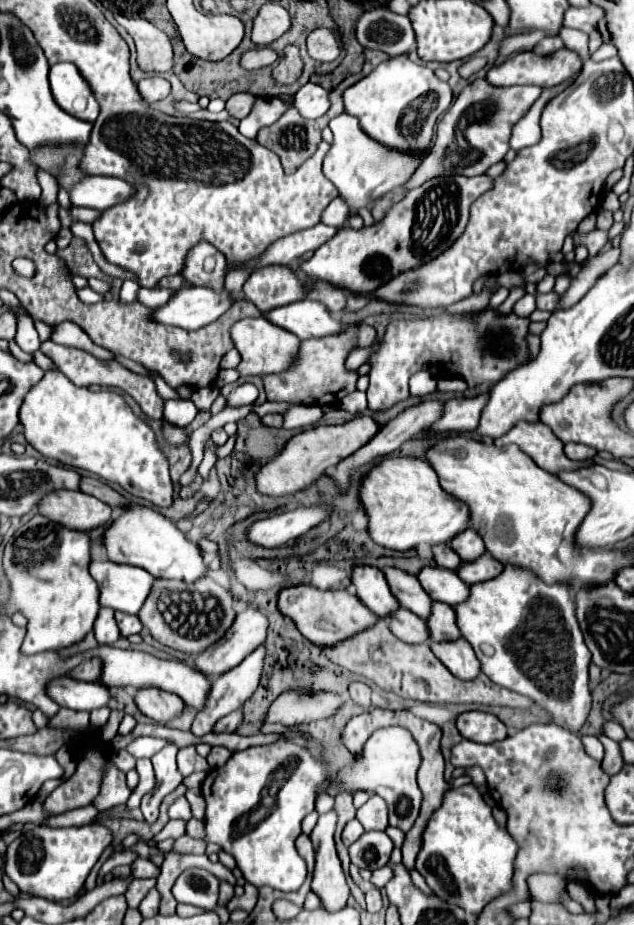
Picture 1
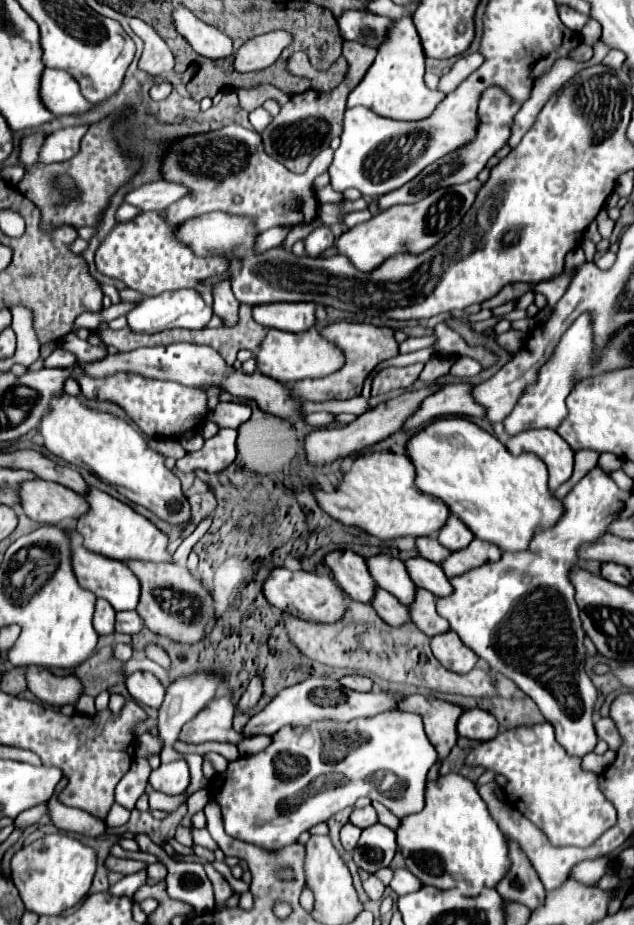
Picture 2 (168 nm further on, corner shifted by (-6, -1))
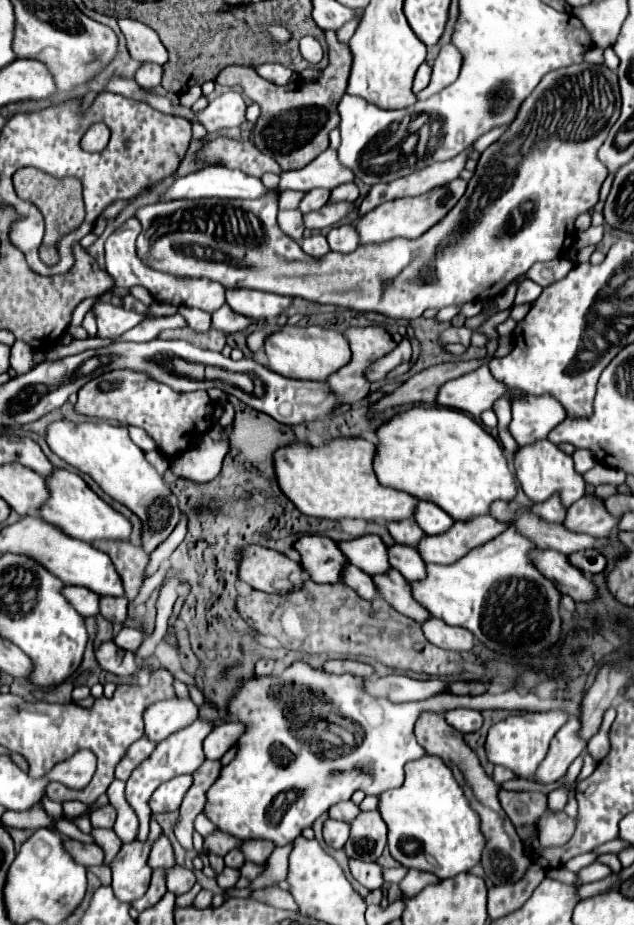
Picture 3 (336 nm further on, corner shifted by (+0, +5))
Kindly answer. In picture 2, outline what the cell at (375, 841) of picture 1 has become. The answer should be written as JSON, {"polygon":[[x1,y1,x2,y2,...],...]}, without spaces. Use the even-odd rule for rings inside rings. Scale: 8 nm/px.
{"polygon":[[376,823,362,831,362,837,354,849,354,863,364,871,374,873,388,867,396,851,396,833,390,827]]}

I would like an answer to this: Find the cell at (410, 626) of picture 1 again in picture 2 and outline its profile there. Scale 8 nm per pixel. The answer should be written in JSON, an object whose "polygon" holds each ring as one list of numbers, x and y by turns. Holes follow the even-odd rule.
{"polygon":[[380,589,380,597,376,597,376,601,372,601,372,607,392,627,400,627,400,625,412,621,410,609,406,605,402,605,400,601,396,601,396,597,392,597,384,589]]}

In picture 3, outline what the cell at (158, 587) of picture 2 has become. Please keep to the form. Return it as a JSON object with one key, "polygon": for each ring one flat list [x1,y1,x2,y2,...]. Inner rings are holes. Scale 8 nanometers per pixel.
{"polygon":[[94,541,92,547,110,555,118,575,122,577,126,597,132,601,142,585,142,573,146,569,148,555,142,551,142,547,130,545,128,541]]}

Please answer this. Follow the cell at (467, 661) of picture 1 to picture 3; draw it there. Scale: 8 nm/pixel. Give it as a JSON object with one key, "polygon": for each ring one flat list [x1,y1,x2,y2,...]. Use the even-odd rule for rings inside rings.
{"polygon":[[430,617,422,623,426,639,448,651,470,651,474,645,474,635,468,629,446,625,442,619]]}

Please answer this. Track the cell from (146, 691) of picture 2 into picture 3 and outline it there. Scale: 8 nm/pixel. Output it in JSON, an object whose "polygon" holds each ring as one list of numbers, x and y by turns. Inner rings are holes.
{"polygon":[[104,641,96,651,96,661,104,671,110,671,114,675,132,677,138,671,138,663,134,653,122,651,114,641]]}

